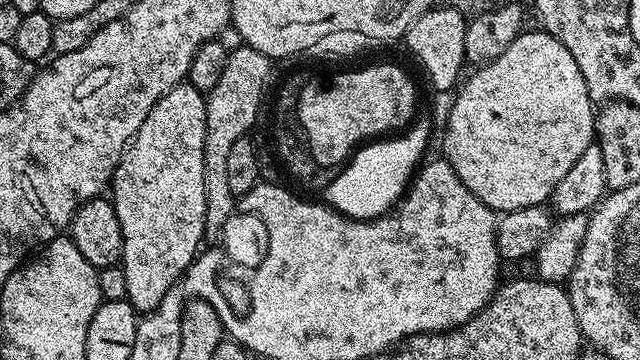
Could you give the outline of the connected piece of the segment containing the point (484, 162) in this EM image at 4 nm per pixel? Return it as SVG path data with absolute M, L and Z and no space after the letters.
M525 29L521 31L520 36L501 55L494 57L494 61L477 66L473 70L476 72L469 79L467 76L459 84L458 90L455 92L455 95L457 94L456 100L453 101L452 108L448 111L448 124L444 127L443 158L448 160L454 173L458 173L462 185L466 185L466 189L470 189L470 193L474 193L474 197L478 197L478 201L482 201L482 205L486 205L490 210L497 213L547 204L552 198L558 181L562 181L562 177L566 177L568 170L574 166L574 161L578 161L578 157L582 157L583 151L592 144L596 137L594 104L586 89L586 81L582 81L582 72L579 71L574 57L570 57L570 49L566 49L566 45L562 45L562 41L558 41L547 31L535 30Z

